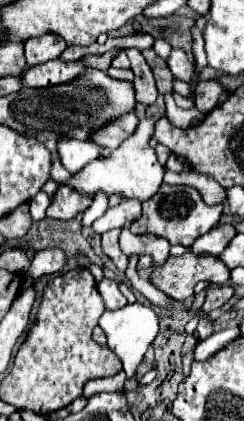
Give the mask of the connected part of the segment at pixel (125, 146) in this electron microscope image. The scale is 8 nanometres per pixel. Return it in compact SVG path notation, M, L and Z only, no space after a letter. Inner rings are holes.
M157 112L151 118L141 120L137 130L117 150L113 150L107 158L99 158L99 160L89 162L81 172L77 172L65 184L69 188L73 188L75 192L79 192L83 196L91 196L91 198L95 198L97 192L103 192L107 196L111 196L111 192L119 192L123 198L137 198L141 202L149 200L163 184L163 172L165 172L165 168L157 162L155 150L149 144L153 136L153 126L155 126L157 118L161 118L161 116L163 114Z

